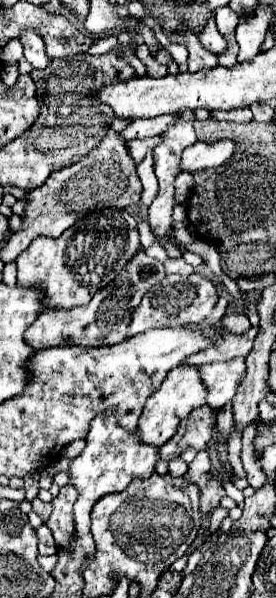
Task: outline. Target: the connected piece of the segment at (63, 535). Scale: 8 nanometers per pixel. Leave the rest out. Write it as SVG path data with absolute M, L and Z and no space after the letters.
M70 485L62 487L60 493L58 493L58 497L52 501L54 511L52 511L50 519L46 521L46 525L54 533L56 543L62 545L62 547L70 547L68 541L70 541L70 535L74 535L74 523L72 523L74 521L74 517L72 517L74 499L76 499L74 487L70 487Z

